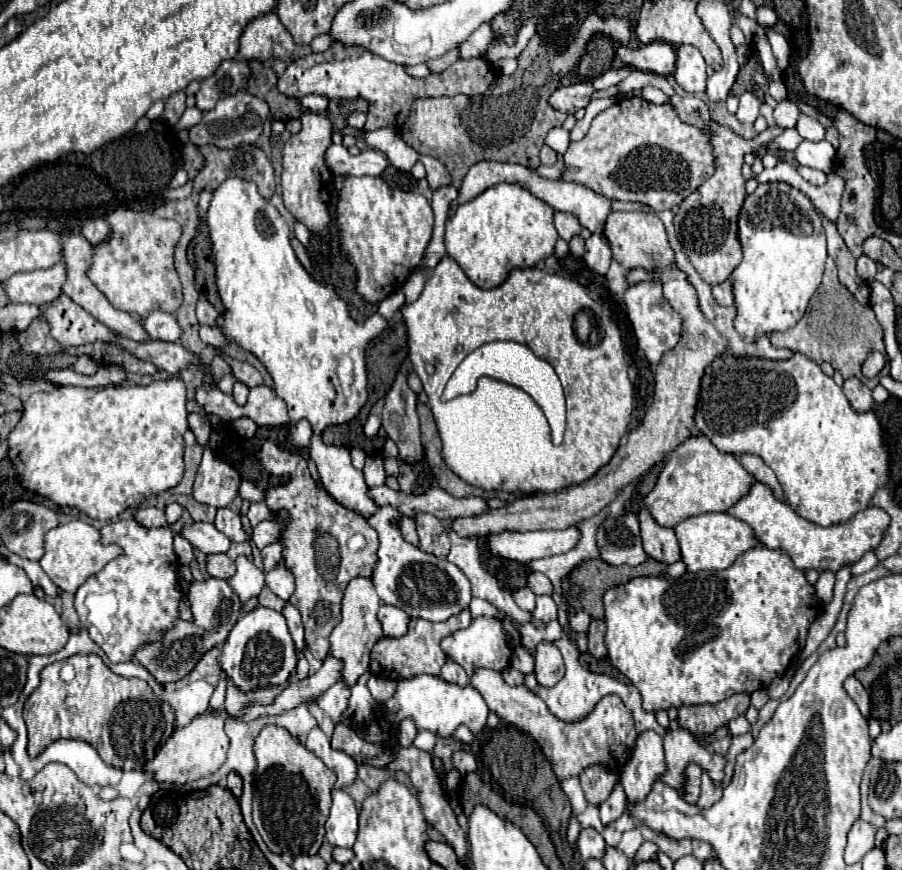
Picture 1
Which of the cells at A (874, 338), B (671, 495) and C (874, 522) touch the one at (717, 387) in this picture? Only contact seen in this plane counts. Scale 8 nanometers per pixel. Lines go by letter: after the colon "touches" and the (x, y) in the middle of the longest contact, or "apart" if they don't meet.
A: touches (807, 357)
B: touches (717, 448)
C: touches (816, 522)

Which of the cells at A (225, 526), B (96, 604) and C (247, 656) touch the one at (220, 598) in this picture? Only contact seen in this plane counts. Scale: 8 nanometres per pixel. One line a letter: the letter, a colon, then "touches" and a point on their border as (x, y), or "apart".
A: apart
B: touches (155, 642)
C: touches (232, 628)

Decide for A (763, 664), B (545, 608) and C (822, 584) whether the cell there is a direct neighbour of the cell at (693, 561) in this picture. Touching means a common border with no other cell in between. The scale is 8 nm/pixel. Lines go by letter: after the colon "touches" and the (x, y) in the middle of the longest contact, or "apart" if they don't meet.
A: touches (722, 568)
B: apart
C: apart

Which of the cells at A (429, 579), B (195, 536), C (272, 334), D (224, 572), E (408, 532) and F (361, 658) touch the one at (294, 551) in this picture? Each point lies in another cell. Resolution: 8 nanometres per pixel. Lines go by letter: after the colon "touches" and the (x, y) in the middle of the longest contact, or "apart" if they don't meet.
A: touches (378, 546)
B: apart
C: touches (338, 502)
D: apart
E: apart
F: touches (341, 608)

